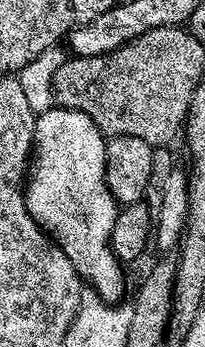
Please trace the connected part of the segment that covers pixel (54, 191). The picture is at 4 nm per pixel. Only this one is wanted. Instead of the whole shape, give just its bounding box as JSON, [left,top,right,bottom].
[25,106,125,302]

